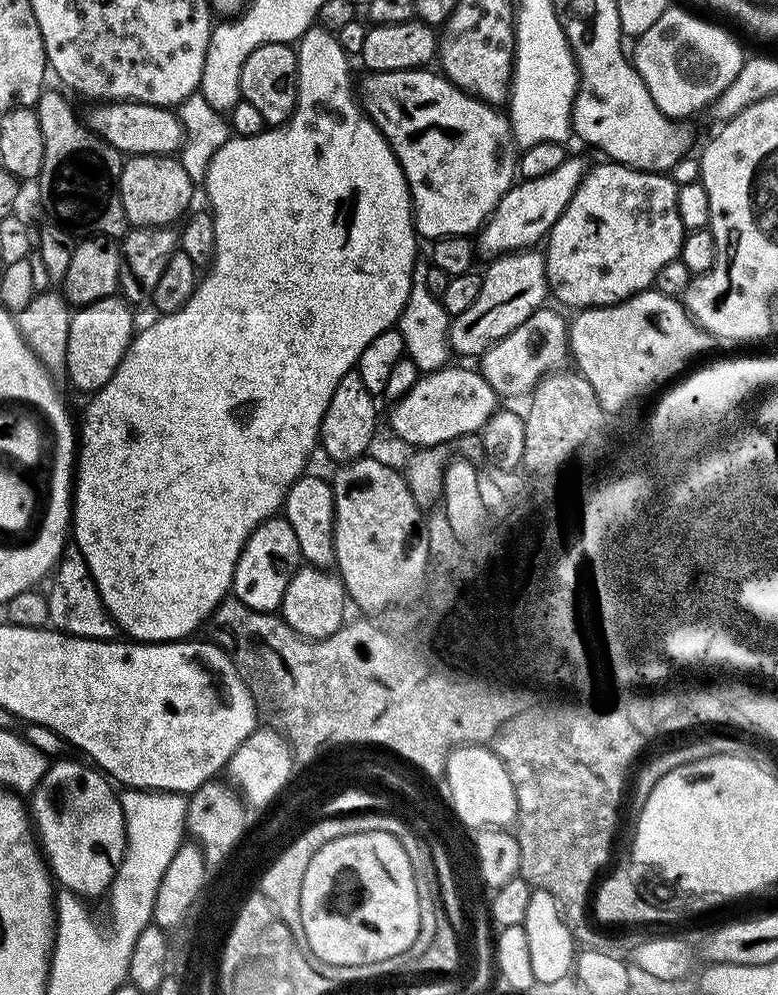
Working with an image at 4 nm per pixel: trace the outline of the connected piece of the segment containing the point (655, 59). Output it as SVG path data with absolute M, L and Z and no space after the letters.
M669 6L662 18L658 18L658 22L654 22L654 26L650 26L650 30L646 30L635 44L634 63L642 82L646 82L646 90L650 90L650 98L654 98L654 106L658 106L662 114L673 118L692 116L699 108L708 108L734 82L746 59L739 42L726 29L708 20L699 20L676 6Z

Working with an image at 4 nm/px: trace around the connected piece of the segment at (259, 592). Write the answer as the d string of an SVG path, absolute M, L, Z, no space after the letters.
M273 518L262 522L254 530L254 534L250 534L238 558L232 579L231 595L246 606L250 606L252 610L276 612L286 594L290 578L301 564L298 539L287 521L283 518Z

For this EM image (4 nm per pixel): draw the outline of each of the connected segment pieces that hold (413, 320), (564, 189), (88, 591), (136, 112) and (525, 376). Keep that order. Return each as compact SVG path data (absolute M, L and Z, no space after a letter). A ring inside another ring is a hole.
M421 237L417 241L417 256L414 270L411 272L411 290L407 295L406 304L396 323L396 329L402 334L403 344L407 357L421 373L430 373L443 367L449 360L450 348L448 345L448 325L450 317L445 311L443 303L431 294L426 286L426 279L431 268L431 254L433 240Z
M565 157L561 166L552 170L542 178L521 179L517 181L498 202L494 212L488 217L487 223L481 228L477 237L477 251L481 257L495 258L499 255L507 255L514 251L523 251L535 247L536 242L540 243L547 237L548 232L553 228L554 222L558 220L562 212L569 205L570 198L573 197L574 190L580 185L581 178L586 171L586 163L580 158Z
M75 544L65 547L51 580L50 588L46 590L46 600L49 610L48 622L53 629L69 636L90 637L92 640L108 640L117 635L116 623L105 609L101 595L98 594L97 584L79 547Z
M128 100L96 102L86 116L88 129L122 154L135 156L171 155L183 144L182 126L173 109L159 104Z
M552 306L539 308L522 326L518 326L506 338L491 344L478 360L478 371L500 398L505 396L527 397L540 381L542 370L552 370L570 356L568 324ZM544 368L544 369L540 369Z

